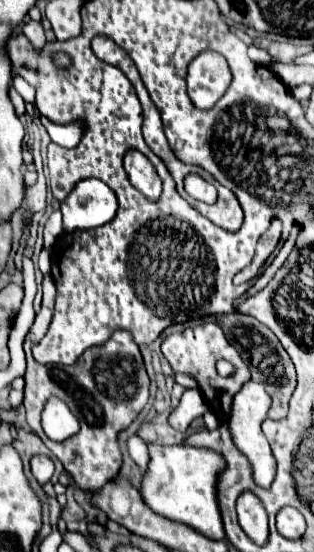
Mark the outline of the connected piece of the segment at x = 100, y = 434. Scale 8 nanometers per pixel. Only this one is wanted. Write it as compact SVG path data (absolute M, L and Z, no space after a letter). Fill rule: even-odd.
M44 275L42 281L44 287L44 299L42 299L42 309L34 319L34 325L30 333L24 339L24 351L26 351L26 417L30 429L44 441L44 445L60 459L64 469L72 475L74 483L84 489L84 491L94 491L100 489L108 479L118 475L120 465L122 465L122 451L118 445L118 433L124 431L144 409L150 397L150 379L140 355L140 349L132 337L130 331L118 329L112 333L110 341L106 341L100 347L88 349L74 365L70 367L52 367L52 365L38 365L30 353L32 345L40 341L48 325L52 321L54 305L56 299L56 285L52 275ZM50 395L56 395L68 403L72 413L80 421L80 433L56 443L46 437L46 433L40 427L40 409L44 407L46 399Z

